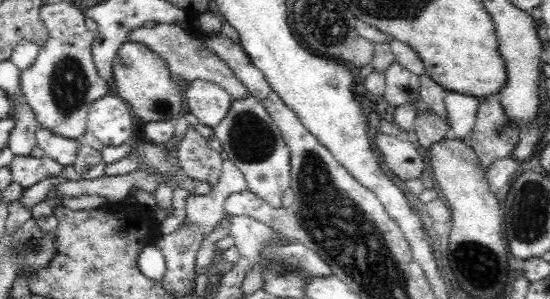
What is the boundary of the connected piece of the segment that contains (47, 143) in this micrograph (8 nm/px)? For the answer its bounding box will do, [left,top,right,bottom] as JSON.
[35,129,81,167]

